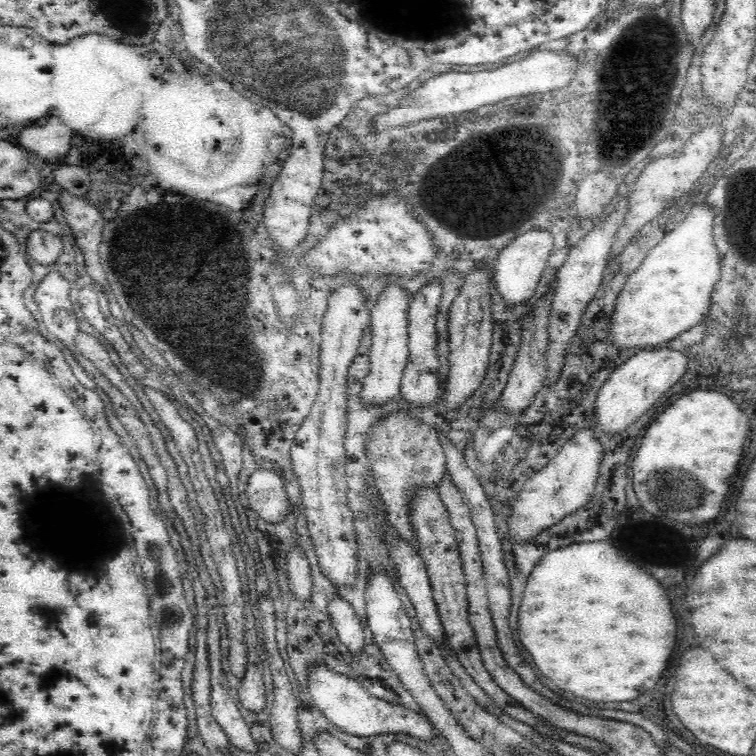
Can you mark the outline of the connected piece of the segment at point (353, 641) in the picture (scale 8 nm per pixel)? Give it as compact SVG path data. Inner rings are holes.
M336 593L334 596L330 594L327 608L328 614L332 618L332 624L338 630L337 636L340 636L342 644L355 656L364 652L363 629L352 605L343 598L339 598Z

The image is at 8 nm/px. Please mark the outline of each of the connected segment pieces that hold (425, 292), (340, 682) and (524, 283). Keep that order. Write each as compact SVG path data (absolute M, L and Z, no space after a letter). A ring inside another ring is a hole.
M439 280L425 284L409 302L408 315L408 358L403 370L399 393L404 402L417 406L431 406L439 396L441 383L438 382L440 363L436 352L436 314L442 296Z
M314 664L312 668L308 668L308 691L320 712L344 734L367 737L390 732L412 736L422 742L430 742L434 736L439 736L436 725L420 710L376 698L357 680L327 670L322 664Z
M529 229L515 236L497 254L494 260L494 287L504 304L511 307L520 303L528 303L536 297L537 284L540 282L546 261L553 247L549 229Z

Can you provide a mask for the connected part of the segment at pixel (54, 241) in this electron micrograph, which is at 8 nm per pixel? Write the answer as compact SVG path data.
M45 230L30 232L24 244L24 248L30 254L32 260L42 266L54 264L56 258L60 256L60 252L62 252L62 246L60 237Z

